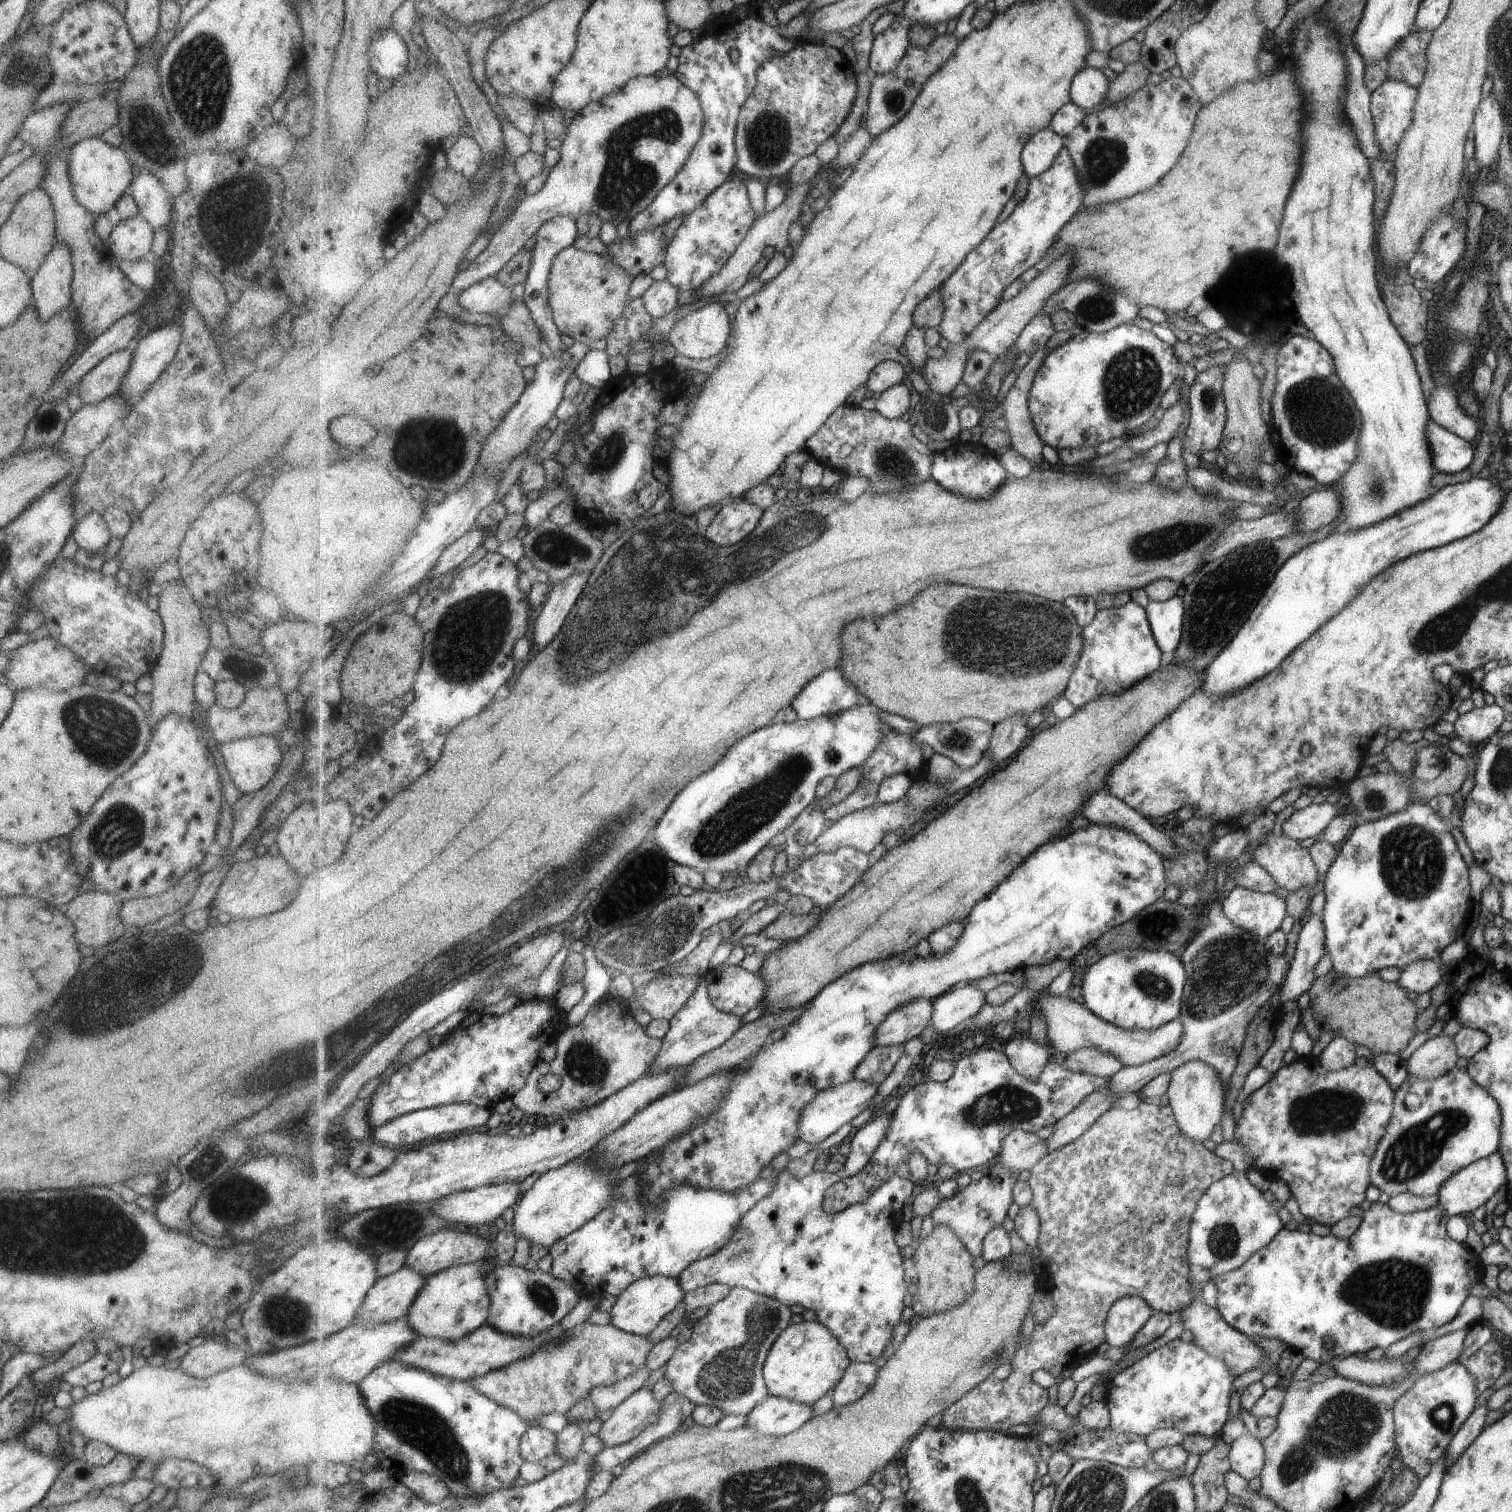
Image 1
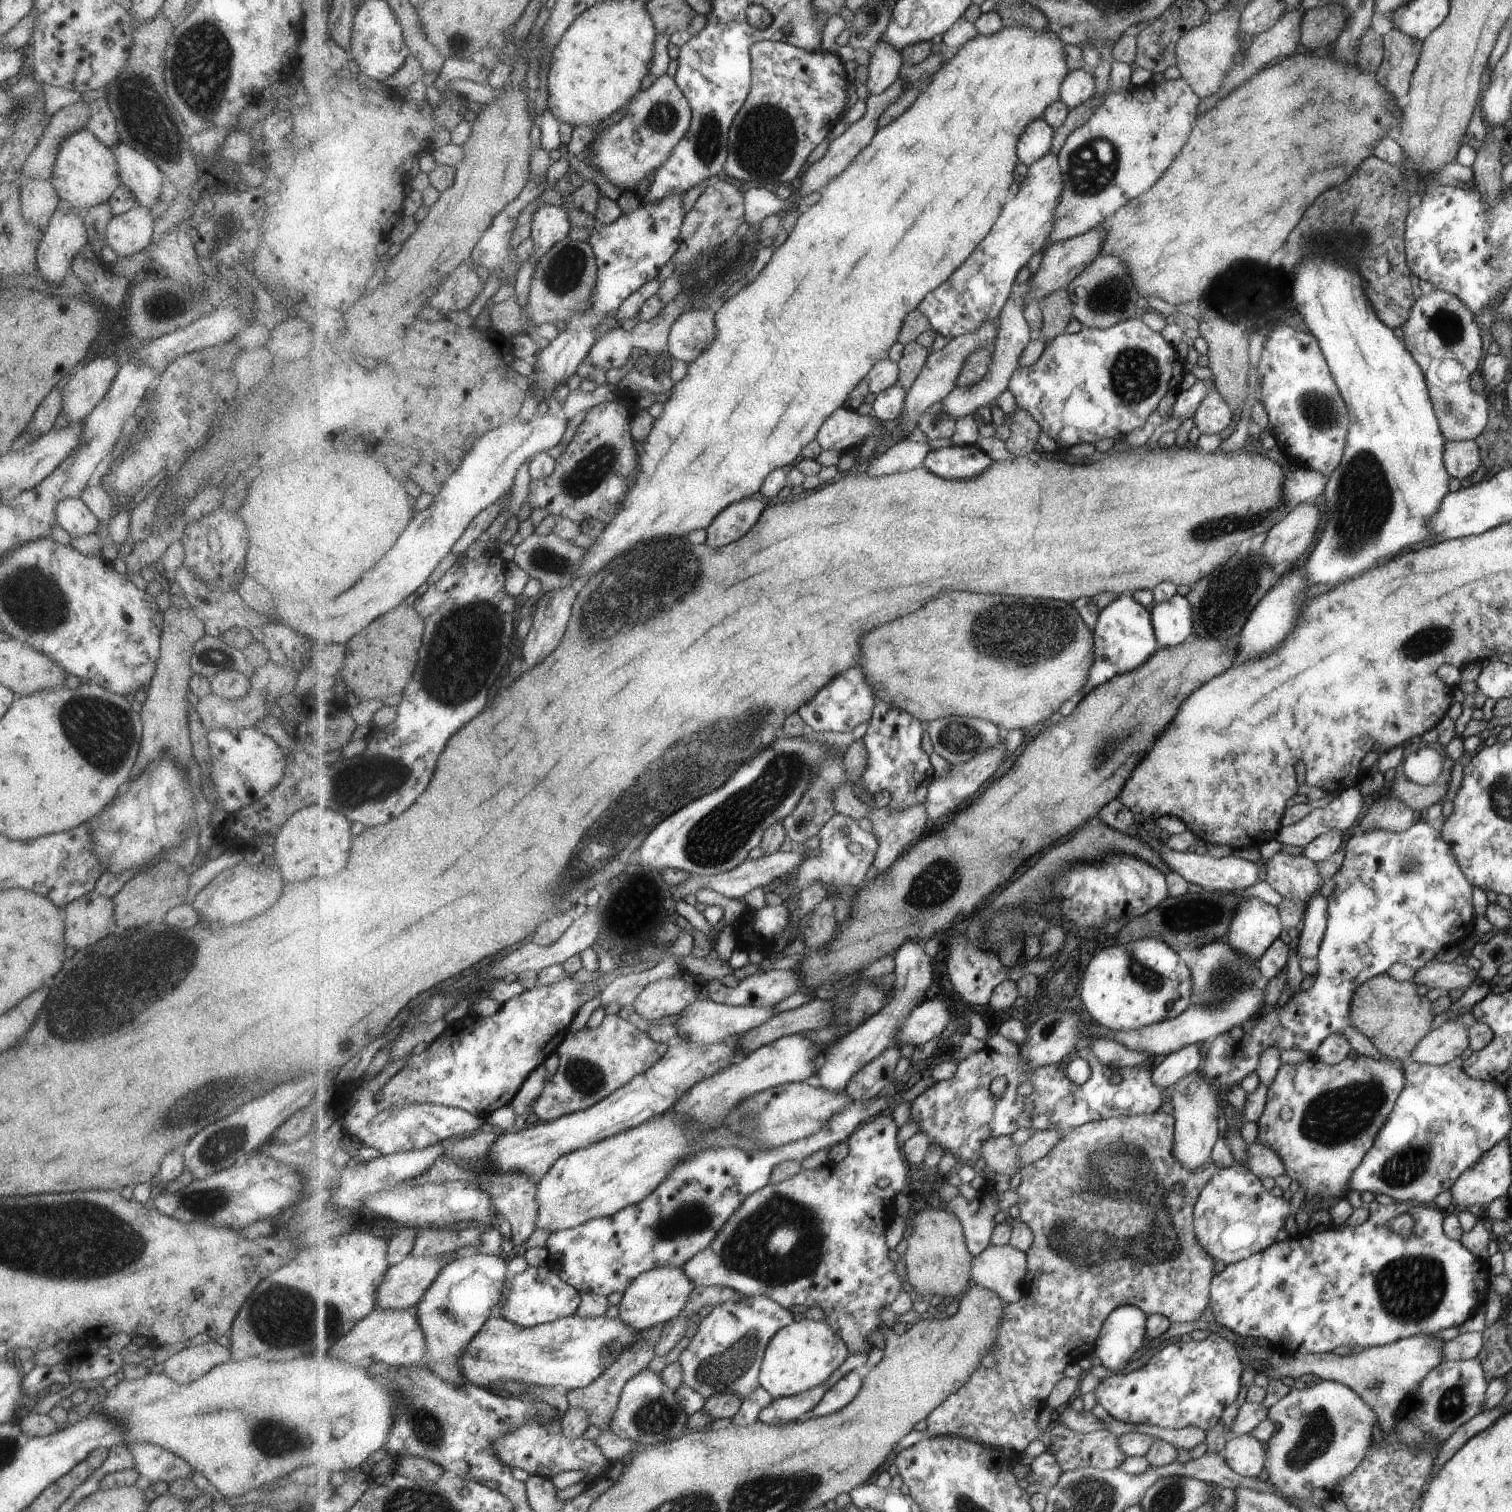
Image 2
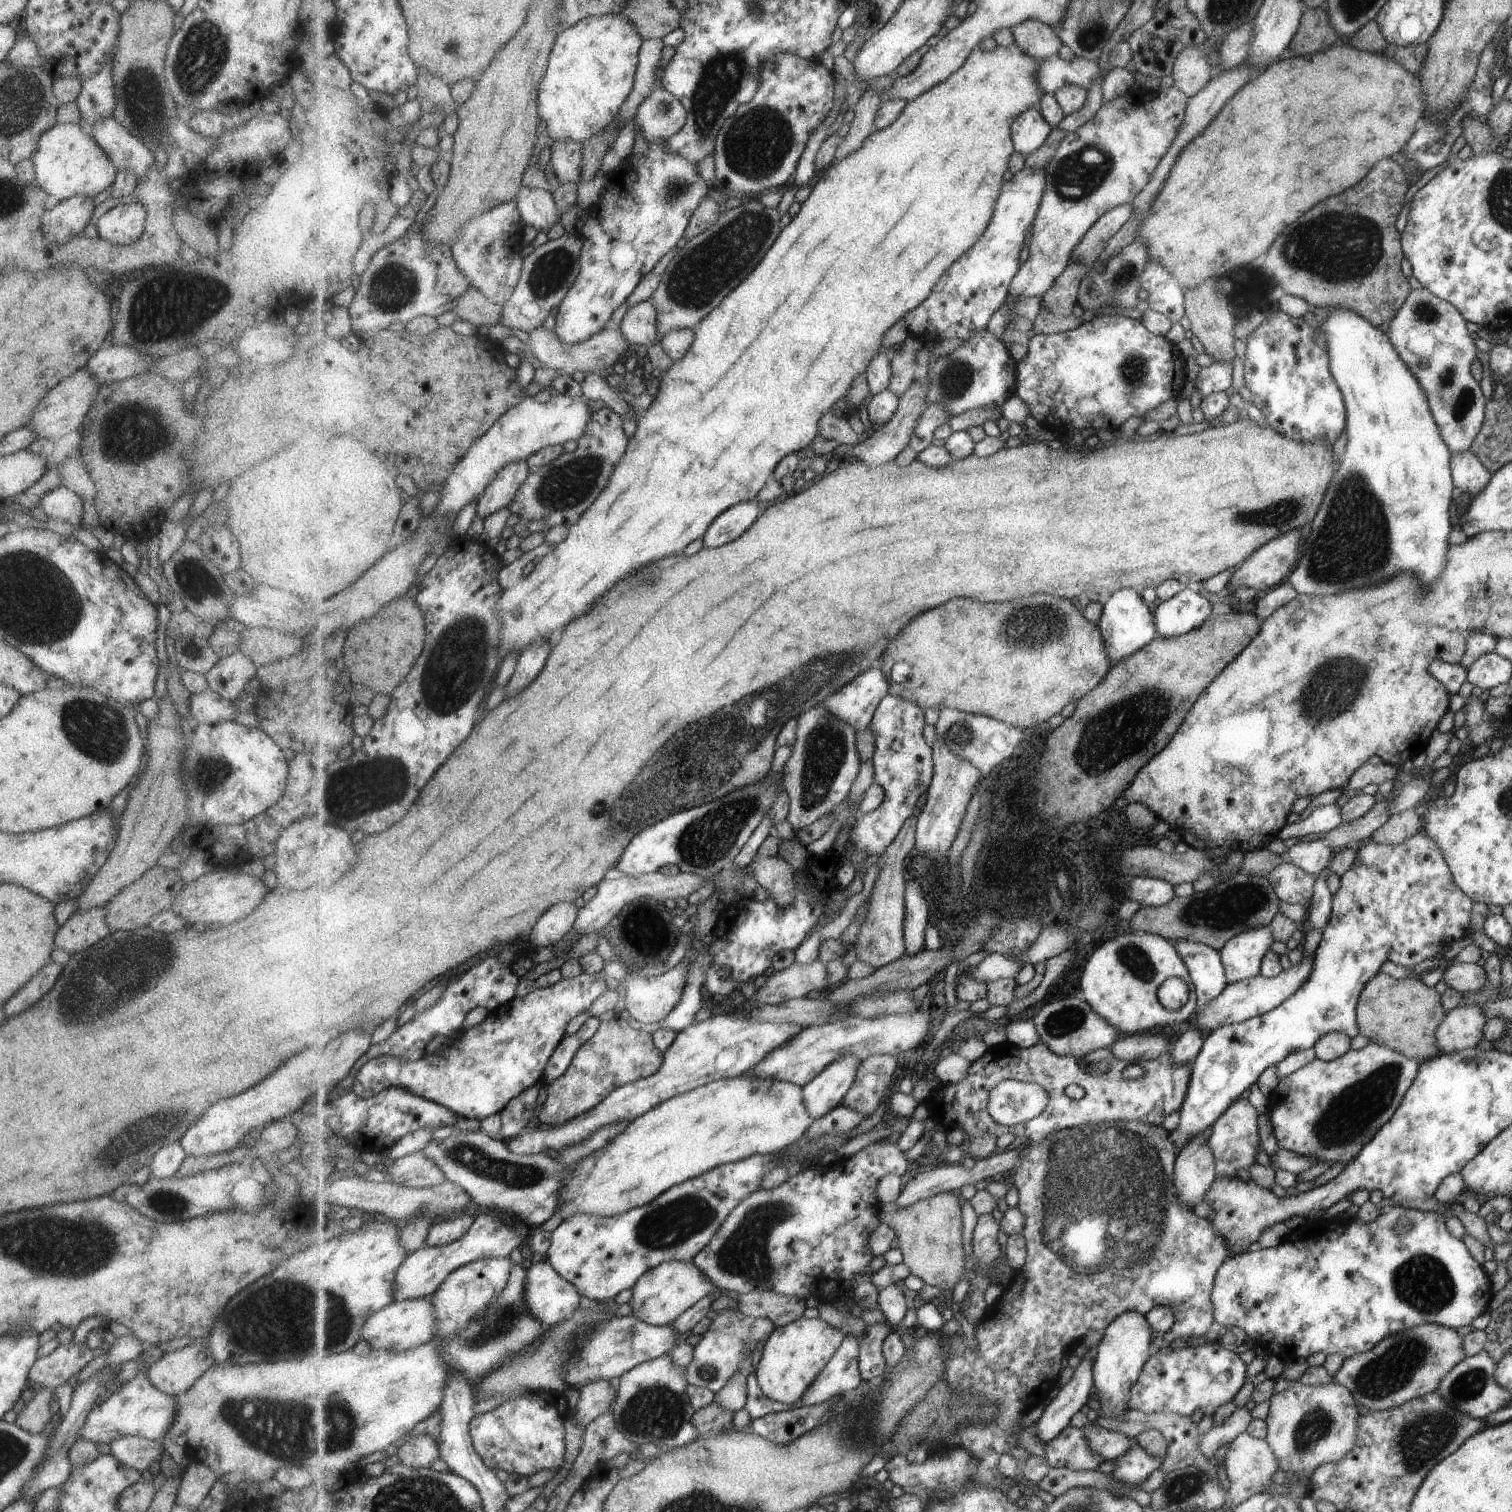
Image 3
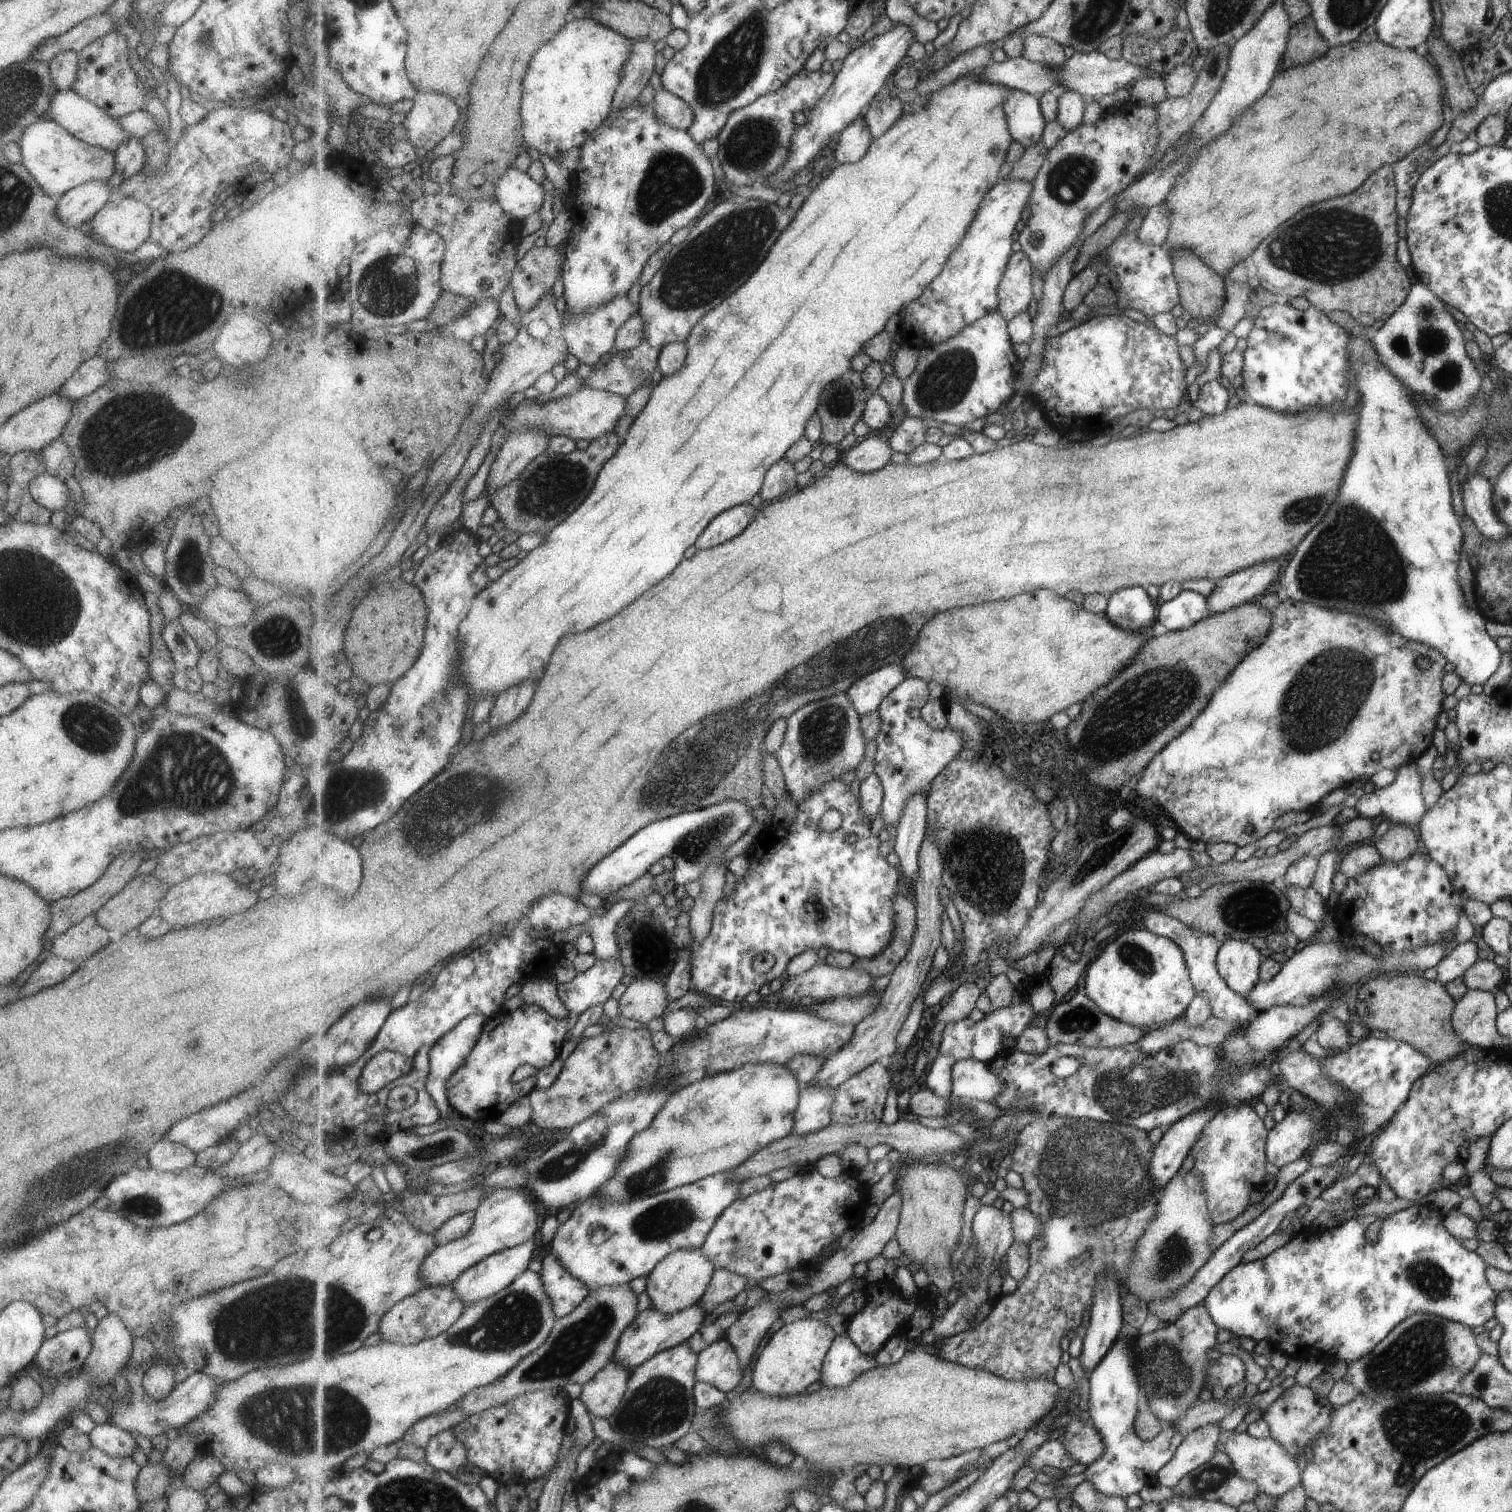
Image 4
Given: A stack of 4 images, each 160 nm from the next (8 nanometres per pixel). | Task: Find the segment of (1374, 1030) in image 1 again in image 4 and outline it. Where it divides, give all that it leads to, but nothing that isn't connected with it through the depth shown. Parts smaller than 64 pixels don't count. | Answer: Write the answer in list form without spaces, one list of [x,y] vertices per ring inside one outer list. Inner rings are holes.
[[[1383,973],[1367,980],[1357,990],[1355,1014],[1367,1031],[1380,1030],[1387,1039],[1410,1044],[1434,1065],[1440,1065],[1463,1051],[1462,1041],[1455,1036],[1450,1024],[1454,1001],[1444,985],[1413,974]]]

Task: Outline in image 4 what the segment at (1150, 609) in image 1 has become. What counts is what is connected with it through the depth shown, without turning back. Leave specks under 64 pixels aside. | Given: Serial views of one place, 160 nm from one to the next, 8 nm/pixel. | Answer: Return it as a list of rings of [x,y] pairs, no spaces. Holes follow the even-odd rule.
[[[1182,590],[1170,601],[1160,603],[1155,622],[1159,622],[1165,626],[1168,631],[1178,631],[1193,626],[1198,620],[1201,620],[1209,614],[1210,612],[1208,611],[1205,597],[1194,591]]]

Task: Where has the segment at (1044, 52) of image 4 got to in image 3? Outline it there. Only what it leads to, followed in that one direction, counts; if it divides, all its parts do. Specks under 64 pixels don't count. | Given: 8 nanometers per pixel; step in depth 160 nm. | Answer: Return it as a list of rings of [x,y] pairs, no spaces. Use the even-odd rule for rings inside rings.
[[[1027,19],[1013,28],[1016,43],[1034,59],[1043,62],[1057,56],[1064,41],[1055,27],[1037,19]]]

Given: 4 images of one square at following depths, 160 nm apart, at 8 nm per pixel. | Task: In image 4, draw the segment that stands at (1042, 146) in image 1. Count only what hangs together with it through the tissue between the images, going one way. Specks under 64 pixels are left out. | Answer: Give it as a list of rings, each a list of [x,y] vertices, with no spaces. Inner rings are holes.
[[[1008,88],[1005,112],[1015,141],[1027,149],[1042,140],[1049,122],[1043,114],[1038,95]]]

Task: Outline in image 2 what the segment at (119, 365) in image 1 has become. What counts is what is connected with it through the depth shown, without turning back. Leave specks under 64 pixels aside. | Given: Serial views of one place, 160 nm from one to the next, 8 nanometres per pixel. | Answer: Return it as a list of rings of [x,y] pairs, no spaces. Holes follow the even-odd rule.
[[[113,357],[108,358],[93,358],[87,364],[81,366],[78,372],[74,375],[67,377],[65,384],[62,386],[62,410],[61,414],[68,418],[69,424],[76,423],[83,420],[99,404],[105,393],[110,387],[111,381],[115,376],[119,366],[119,362],[114,360]]]

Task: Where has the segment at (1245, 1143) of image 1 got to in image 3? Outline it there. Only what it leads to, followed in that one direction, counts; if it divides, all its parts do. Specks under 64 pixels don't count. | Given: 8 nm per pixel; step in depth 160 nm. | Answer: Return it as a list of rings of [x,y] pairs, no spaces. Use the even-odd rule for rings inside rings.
[[[1367,1043],[1359,1050],[1349,1050],[1329,1062],[1315,1057],[1310,1063],[1283,1077],[1278,1088],[1281,1100],[1267,1110],[1277,1146],[1317,1162],[1324,1161],[1329,1166],[1338,1160],[1346,1164],[1351,1162],[1397,1110],[1402,1096],[1414,1082],[1419,1066],[1417,1060],[1395,1052],[1389,1046],[1375,1043]]]

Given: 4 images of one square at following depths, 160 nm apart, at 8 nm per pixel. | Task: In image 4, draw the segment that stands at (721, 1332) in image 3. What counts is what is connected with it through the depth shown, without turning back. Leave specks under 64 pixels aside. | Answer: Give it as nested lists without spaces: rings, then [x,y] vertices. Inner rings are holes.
[[[727,1338],[716,1340],[699,1354],[696,1376],[724,1393],[737,1388],[743,1380],[743,1370],[737,1349]]]

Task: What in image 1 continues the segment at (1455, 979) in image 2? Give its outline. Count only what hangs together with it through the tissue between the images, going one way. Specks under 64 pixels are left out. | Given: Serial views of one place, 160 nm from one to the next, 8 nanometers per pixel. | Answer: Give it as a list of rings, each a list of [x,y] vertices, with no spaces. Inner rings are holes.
[[[1415,960],[1400,969],[1398,986],[1414,996],[1430,992],[1441,981],[1441,964],[1433,960]]]

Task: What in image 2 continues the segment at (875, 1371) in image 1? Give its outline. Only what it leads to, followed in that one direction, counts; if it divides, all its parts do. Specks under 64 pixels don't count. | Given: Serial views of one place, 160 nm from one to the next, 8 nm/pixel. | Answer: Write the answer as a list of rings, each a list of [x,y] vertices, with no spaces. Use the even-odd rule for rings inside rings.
[[[865,1369],[849,1371],[827,1391],[824,1399],[811,1412],[803,1414],[799,1420],[806,1421],[841,1410],[855,1400],[863,1388],[864,1380]]]

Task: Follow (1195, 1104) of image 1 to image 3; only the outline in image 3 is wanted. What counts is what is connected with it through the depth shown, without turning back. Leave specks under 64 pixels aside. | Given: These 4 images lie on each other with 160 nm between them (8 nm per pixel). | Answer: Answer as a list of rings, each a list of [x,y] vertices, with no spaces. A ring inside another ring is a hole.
[[[1201,1133],[1187,1141],[1180,1149],[1177,1149],[1177,1158],[1174,1160],[1174,1193],[1180,1201],[1193,1208],[1197,1202],[1201,1203],[1207,1190],[1215,1180],[1214,1153],[1210,1145],[1203,1139]]]

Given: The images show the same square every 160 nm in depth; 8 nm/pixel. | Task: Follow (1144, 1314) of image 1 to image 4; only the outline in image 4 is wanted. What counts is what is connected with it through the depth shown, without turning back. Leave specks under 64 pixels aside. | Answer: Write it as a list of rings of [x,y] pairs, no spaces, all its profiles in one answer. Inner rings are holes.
[[[1138,1335],[1118,1336],[1116,1343],[1088,1377],[1090,1384],[1089,1413],[1106,1442],[1105,1454],[1085,1470],[1086,1478],[1094,1482],[1094,1487],[1108,1495],[1123,1497],[1139,1492],[1155,1472],[1170,1462],[1183,1433],[1165,1427],[1151,1440],[1143,1441],[1134,1431],[1134,1416],[1138,1414],[1141,1384],[1138,1382],[1138,1346],[1134,1344]]]

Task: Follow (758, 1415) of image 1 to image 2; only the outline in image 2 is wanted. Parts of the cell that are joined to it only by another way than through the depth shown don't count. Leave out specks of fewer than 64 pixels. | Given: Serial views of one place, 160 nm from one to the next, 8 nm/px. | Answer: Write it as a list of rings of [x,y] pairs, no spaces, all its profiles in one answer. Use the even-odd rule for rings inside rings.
[[[820,1384],[801,1394],[781,1397],[771,1401],[760,1414],[760,1421],[768,1425],[786,1425],[811,1412],[827,1394],[825,1384]]]

